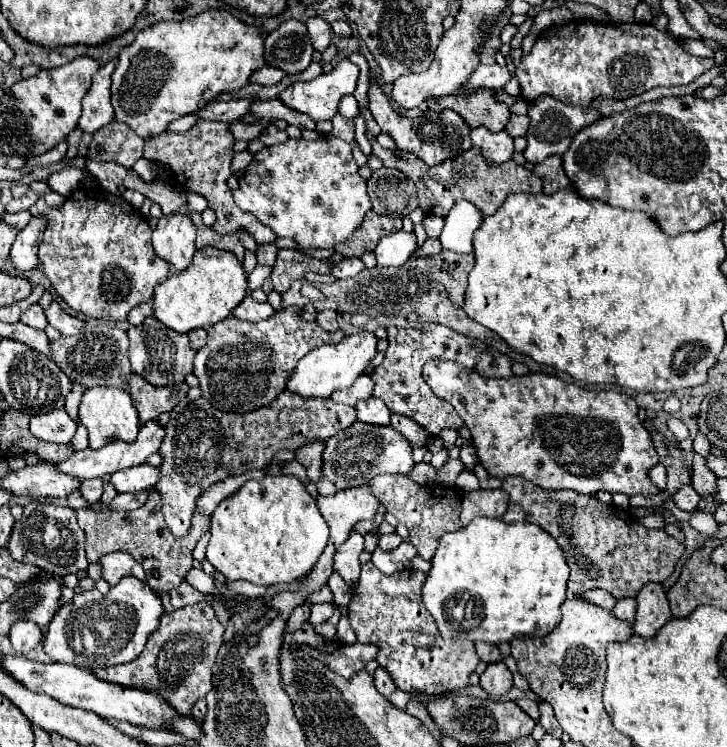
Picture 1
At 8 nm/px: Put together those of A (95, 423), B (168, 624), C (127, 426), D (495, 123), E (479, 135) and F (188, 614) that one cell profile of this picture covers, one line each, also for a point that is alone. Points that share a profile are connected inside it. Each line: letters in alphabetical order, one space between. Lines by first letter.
A C
B F
D
E

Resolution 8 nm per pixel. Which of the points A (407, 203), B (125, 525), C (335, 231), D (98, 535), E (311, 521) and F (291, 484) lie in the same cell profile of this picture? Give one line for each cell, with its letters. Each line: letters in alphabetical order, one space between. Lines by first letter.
A
B D
C
E F

